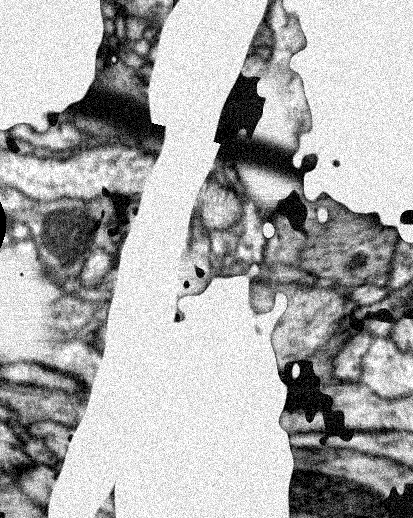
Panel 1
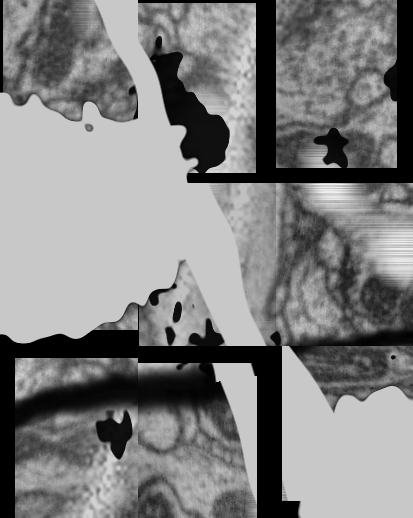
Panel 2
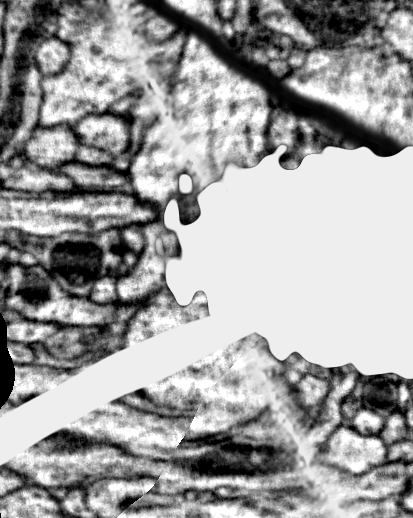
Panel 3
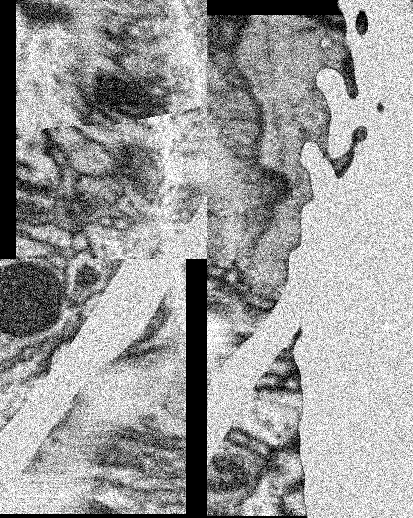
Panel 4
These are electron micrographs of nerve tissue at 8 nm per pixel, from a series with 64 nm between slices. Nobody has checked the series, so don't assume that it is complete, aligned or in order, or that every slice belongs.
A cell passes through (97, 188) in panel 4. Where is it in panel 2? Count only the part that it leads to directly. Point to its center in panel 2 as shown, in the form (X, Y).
(395, 193)

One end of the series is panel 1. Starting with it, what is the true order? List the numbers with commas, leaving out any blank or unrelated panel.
1, 3, 2, 4

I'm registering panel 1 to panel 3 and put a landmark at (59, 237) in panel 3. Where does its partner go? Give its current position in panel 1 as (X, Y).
(57, 202)

